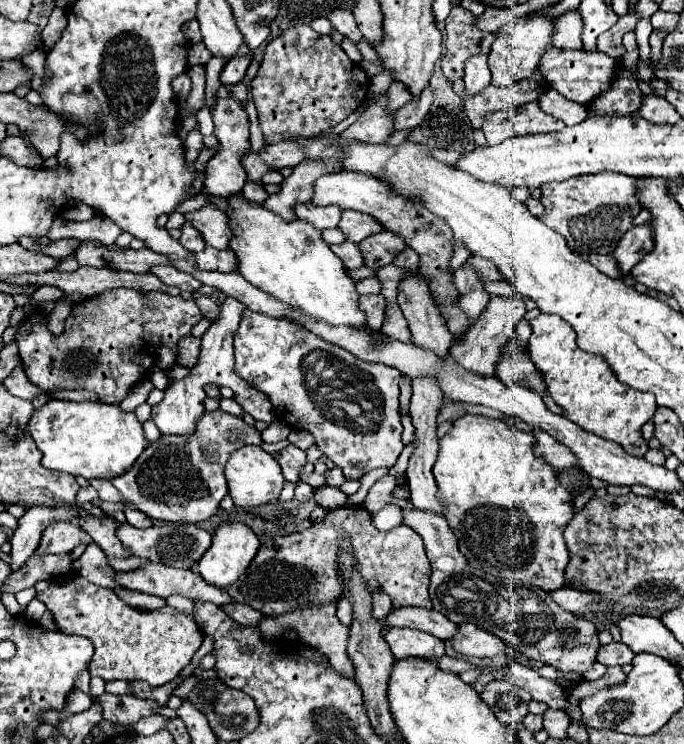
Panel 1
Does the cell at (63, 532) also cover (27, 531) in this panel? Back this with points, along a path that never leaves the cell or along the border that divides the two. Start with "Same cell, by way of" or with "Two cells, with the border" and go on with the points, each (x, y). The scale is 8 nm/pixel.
Two cells, with the border (35, 554), (35, 551), (39, 546), (42, 534), (51, 525), (54, 525), (54, 522), (71, 522), (76, 520)

